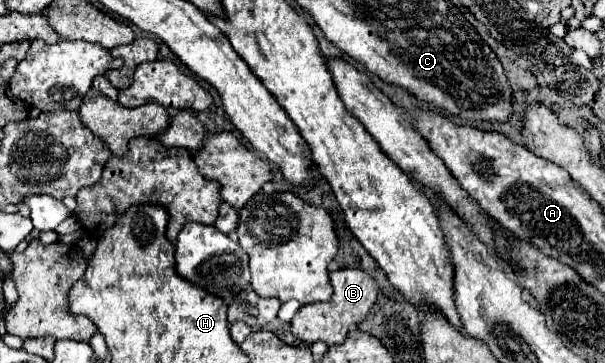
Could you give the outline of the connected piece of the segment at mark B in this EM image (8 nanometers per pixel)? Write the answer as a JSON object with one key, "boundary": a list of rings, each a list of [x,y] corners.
{"boundary":[[[343,268],[331,272],[331,284],[333,284],[333,296],[327,302],[315,302],[315,304],[305,304],[297,310],[297,314],[291,320],[291,334],[299,338],[301,342],[325,342],[327,346],[341,344],[355,324],[363,322],[365,316],[369,314],[371,306],[375,304],[377,298],[377,284],[373,276],[369,276],[363,270],[357,268]]]}

